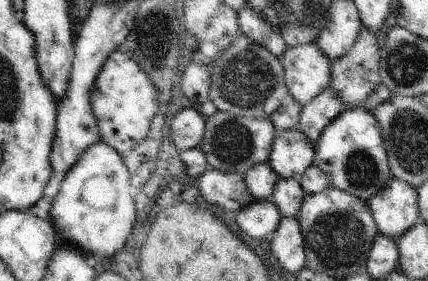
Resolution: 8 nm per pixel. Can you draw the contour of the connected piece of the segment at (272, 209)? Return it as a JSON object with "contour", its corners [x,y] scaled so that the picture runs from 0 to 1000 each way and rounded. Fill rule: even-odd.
{"contour":[[[621,705],[621,712],[591,712],[561,740],[547,783],[556,811],[579,833],[593,854],[633,851],[657,786],[654,747],[645,726]]]}

